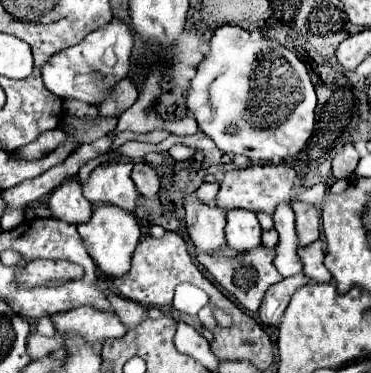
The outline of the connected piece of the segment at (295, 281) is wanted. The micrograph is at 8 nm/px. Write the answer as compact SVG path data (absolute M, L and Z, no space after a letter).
M297 274L297 276L281 280L279 284L273 284L267 290L263 306L261 306L261 312L259 312L261 322L277 326L281 322L283 312L285 312L289 300L291 300L291 296L295 294L295 290L301 288L301 286L305 286L307 282L309 282L309 278L305 274Z

